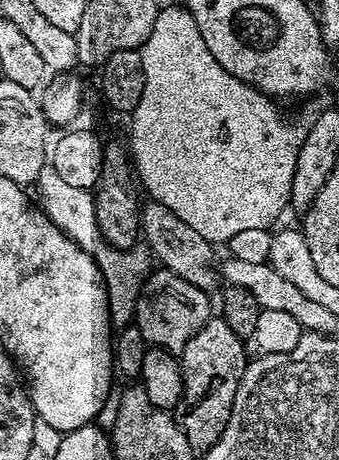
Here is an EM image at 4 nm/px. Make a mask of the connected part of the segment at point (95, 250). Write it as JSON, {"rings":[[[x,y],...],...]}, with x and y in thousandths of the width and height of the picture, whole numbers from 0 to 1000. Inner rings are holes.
{"rings":[[[142,354],[121,372],[106,396],[106,413],[124,426],[121,452],[147,470],[153,480],[204,509],[215,524],[239,541],[263,550],[301,587],[310,604],[313,637],[324,643],[324,696],[339,709],[369,711],[386,704],[398,687],[401,630],[413,611],[404,602],[434,591],[431,567],[419,559],[392,559],[383,546],[339,541],[333,533],[313,530],[301,520],[301,504],[289,500],[289,480],[277,474],[274,452],[260,450],[260,420],[251,411],[206,411],[177,380],[165,376],[156,361]]]}

